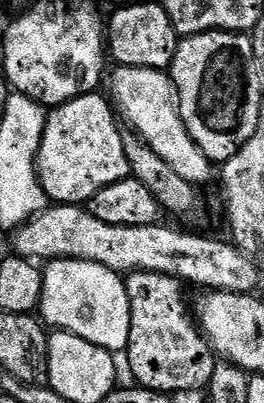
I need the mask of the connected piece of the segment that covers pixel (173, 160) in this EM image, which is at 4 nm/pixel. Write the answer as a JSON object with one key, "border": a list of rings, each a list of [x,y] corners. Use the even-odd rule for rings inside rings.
{"border":[[[115,65],[114,75],[109,75],[110,94],[113,105],[120,115],[121,121],[126,122],[133,133],[138,134],[152,148],[164,164],[184,180],[201,184],[210,178],[212,163],[200,152],[200,148],[192,140],[192,136],[186,131],[184,120],[178,111],[178,92],[174,89],[174,82],[169,73],[164,70],[152,68],[128,68],[127,66]]]}

